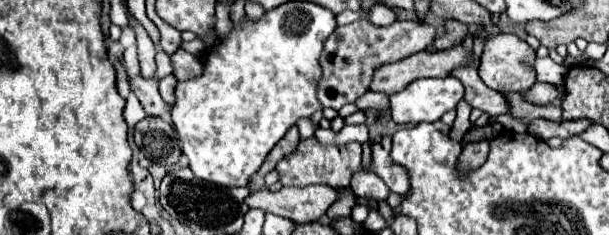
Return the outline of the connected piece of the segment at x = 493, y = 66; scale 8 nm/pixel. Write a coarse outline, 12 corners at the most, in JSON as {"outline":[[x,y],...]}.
{"outline":[[481,33],[481,81],[523,93],[537,81],[535,51],[517,35]]}

